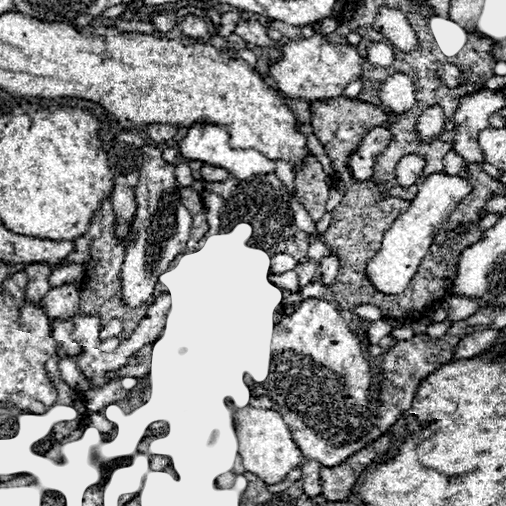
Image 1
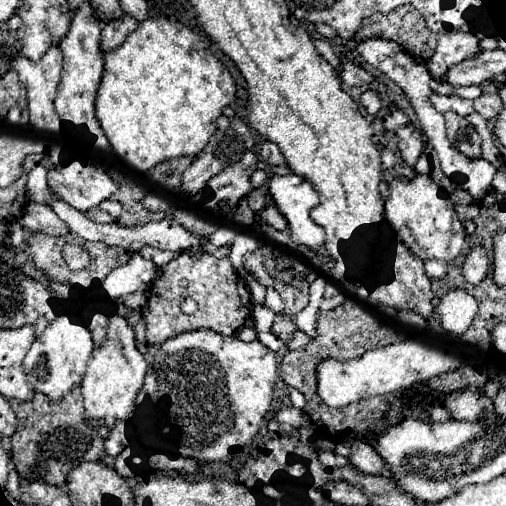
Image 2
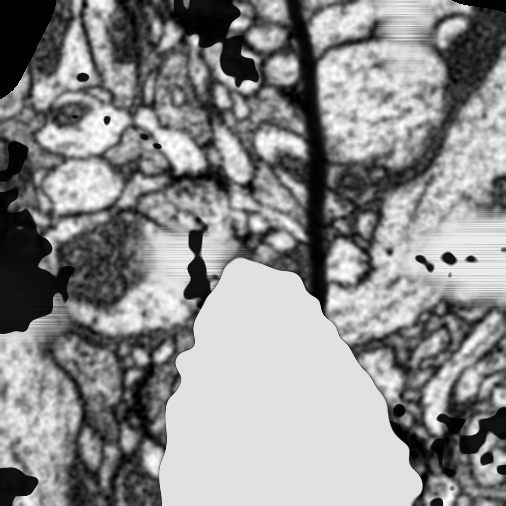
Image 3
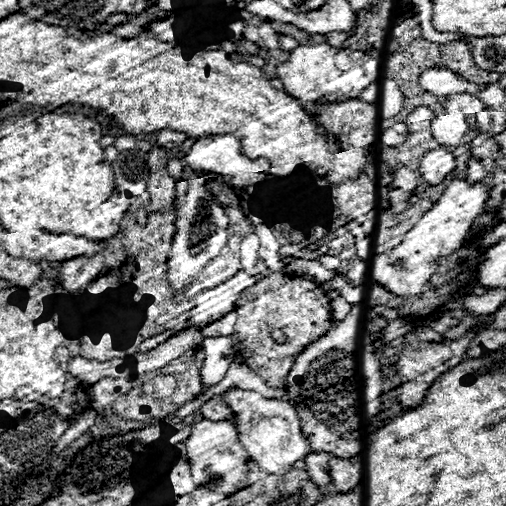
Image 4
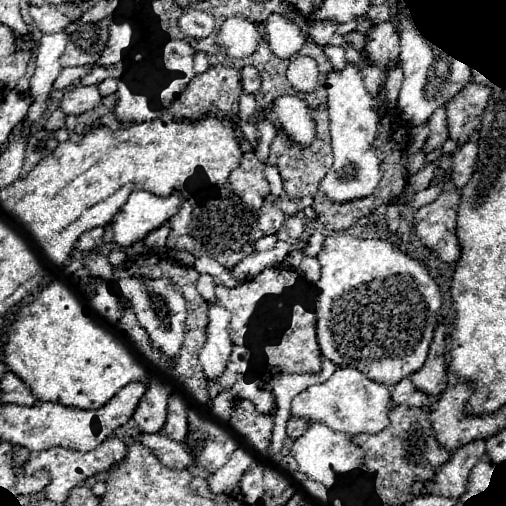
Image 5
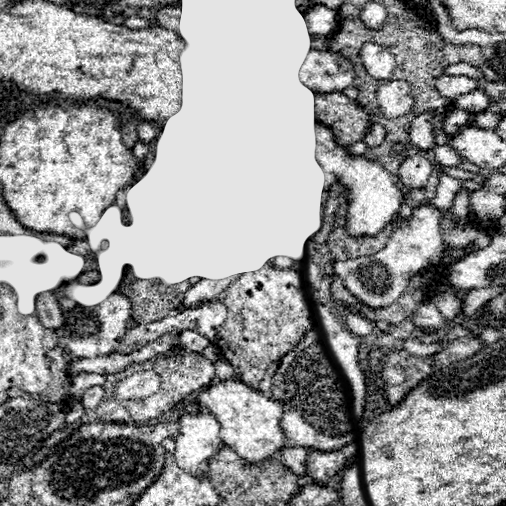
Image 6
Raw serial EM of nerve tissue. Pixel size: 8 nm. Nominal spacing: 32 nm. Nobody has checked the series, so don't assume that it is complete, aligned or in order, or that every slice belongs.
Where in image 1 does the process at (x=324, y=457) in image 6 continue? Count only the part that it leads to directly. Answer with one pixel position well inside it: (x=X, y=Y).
(x=337, y=483)

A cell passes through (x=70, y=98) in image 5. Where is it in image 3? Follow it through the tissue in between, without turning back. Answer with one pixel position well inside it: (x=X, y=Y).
(x=438, y=341)

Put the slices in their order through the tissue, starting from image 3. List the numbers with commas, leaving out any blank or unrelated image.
3, 1, 2, 4, 5, 6

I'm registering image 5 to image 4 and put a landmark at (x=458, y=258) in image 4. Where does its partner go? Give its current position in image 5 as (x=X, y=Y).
(x=383, y=127)

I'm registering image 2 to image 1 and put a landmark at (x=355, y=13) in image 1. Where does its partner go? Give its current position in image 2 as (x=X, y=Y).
(x=492, y=209)

